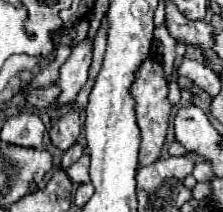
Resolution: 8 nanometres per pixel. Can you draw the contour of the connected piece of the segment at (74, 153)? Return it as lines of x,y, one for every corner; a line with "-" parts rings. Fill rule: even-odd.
76,142
72,148
68,148
62,156
62,168
68,168
72,162
76,162
80,156
84,154
84,146
80,142

